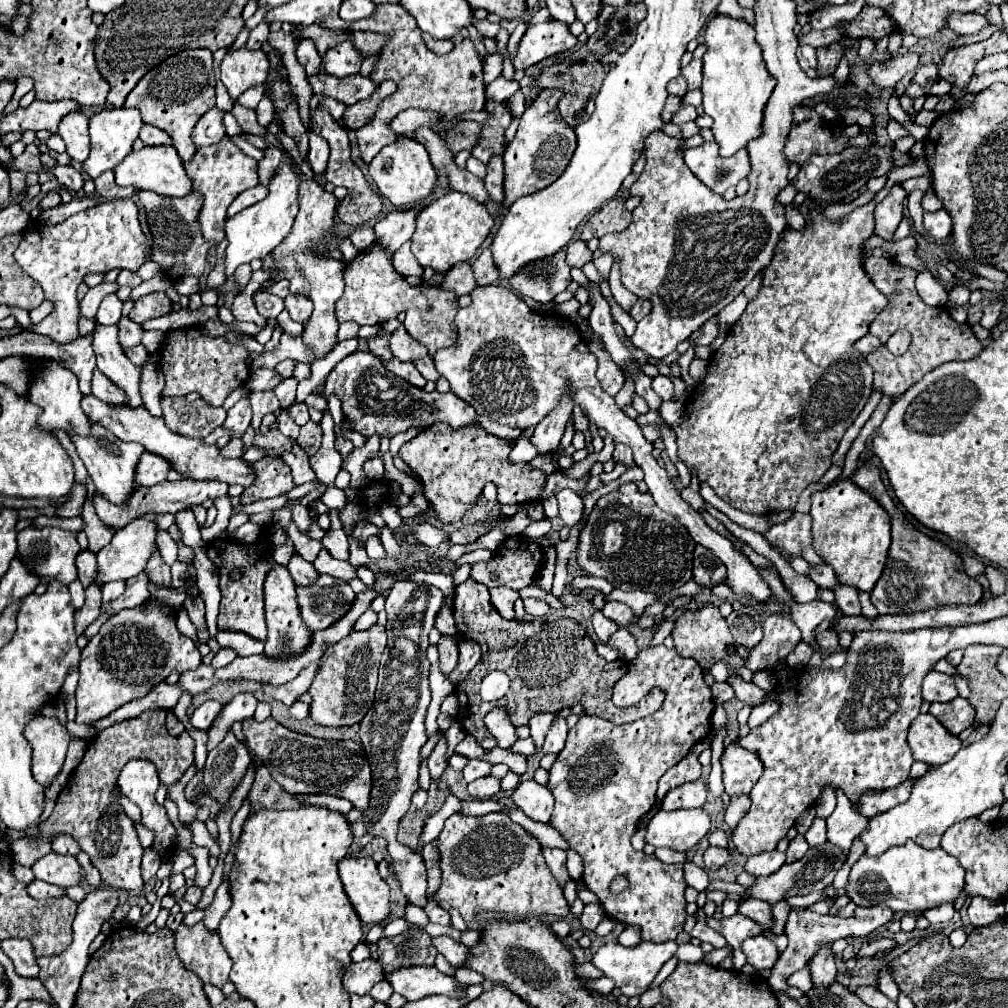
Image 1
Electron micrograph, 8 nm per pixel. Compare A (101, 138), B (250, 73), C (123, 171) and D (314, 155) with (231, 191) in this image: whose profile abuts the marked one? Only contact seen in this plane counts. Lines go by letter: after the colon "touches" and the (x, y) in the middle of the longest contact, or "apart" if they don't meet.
A: apart
B: apart
C: touches (187, 176)
D: apart

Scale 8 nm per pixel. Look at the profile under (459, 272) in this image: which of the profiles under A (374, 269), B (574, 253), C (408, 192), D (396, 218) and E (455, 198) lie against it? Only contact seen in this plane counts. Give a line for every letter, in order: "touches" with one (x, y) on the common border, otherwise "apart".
A: touches (450, 289)
B: apart
C: apart
D: apart
E: touches (454, 265)

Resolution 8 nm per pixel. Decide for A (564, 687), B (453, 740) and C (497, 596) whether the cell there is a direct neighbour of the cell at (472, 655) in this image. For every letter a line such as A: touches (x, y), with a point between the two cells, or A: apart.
A: touches (476, 662)
B: apart
C: apart

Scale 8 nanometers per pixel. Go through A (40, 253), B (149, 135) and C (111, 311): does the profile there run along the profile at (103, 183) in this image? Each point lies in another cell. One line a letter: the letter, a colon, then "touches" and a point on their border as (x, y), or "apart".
A: touches (118, 198)
B: apart
C: apart

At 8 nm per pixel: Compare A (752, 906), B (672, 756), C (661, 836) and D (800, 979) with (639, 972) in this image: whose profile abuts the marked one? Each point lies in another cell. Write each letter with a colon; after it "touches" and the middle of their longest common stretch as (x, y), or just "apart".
A: apart
B: touches (658, 942)
C: apart
D: apart

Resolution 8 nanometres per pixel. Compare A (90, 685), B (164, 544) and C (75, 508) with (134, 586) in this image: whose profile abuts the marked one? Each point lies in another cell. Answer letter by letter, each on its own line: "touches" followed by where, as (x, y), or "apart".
A: touches (130, 608)
B: apart
C: apart

